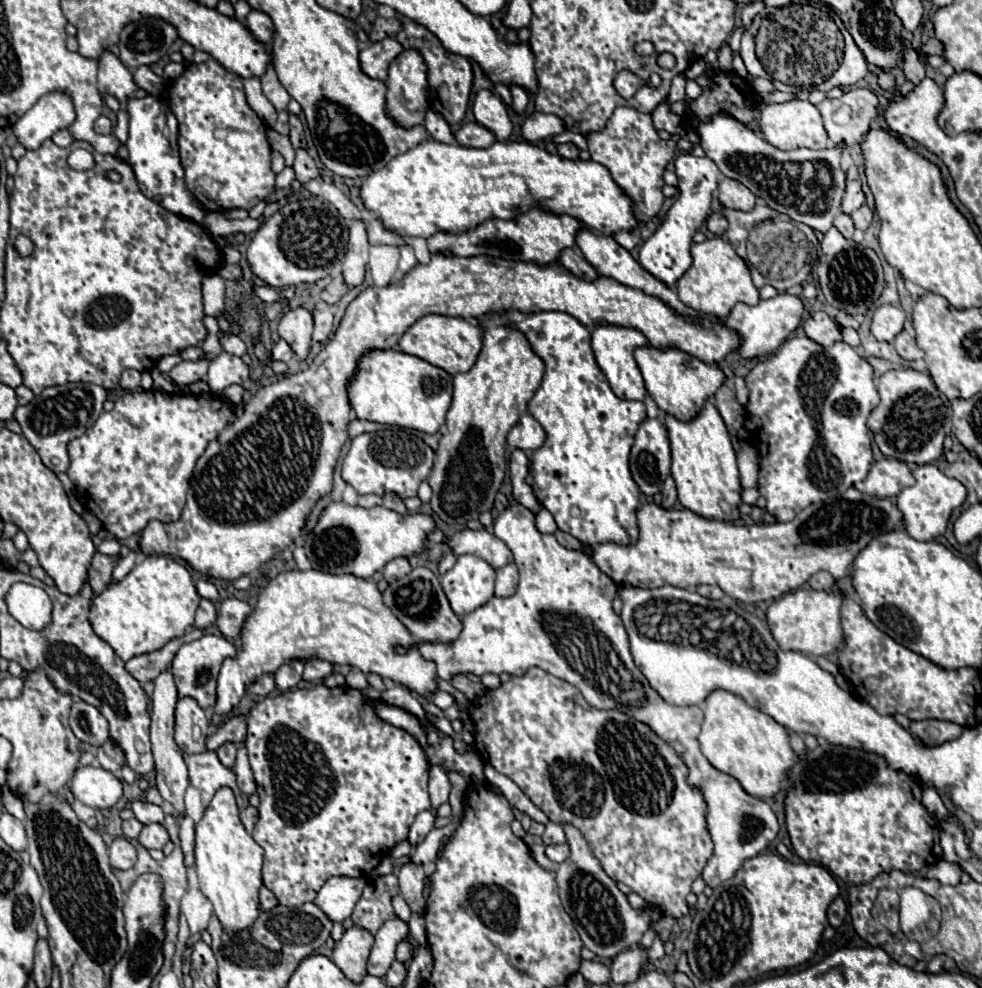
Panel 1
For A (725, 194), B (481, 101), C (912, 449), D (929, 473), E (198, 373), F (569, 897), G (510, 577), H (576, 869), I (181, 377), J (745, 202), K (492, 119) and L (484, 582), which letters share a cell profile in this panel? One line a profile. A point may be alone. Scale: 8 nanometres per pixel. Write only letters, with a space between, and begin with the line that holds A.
A J
B K
C
D
E I
F H
G
L

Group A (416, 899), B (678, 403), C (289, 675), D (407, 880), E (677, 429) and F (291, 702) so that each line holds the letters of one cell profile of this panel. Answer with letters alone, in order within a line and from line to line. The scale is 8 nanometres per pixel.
A D
B
C
E
F

